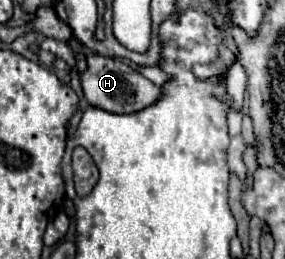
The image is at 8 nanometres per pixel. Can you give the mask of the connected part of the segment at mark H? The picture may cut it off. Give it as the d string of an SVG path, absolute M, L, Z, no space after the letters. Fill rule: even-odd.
M88 56L88 70L80 76L84 98L90 106L112 112L112 114L134 114L148 106L152 106L160 96L162 88L144 78L138 70L128 66L124 60L104 58L104 56Z

